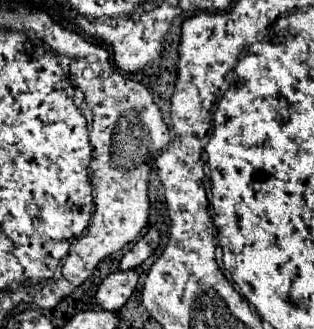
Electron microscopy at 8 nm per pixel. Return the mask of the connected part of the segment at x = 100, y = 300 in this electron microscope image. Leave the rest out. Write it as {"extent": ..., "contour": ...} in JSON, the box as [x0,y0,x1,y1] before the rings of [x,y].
{"extent":[95,270,139,312],"contour":[[[119,270],[119,272],[109,274],[97,290],[97,296],[95,296],[97,304],[113,312],[123,308],[123,304],[129,300],[129,296],[133,294],[137,286],[137,280],[139,280],[137,270],[127,270],[127,272]]]}

